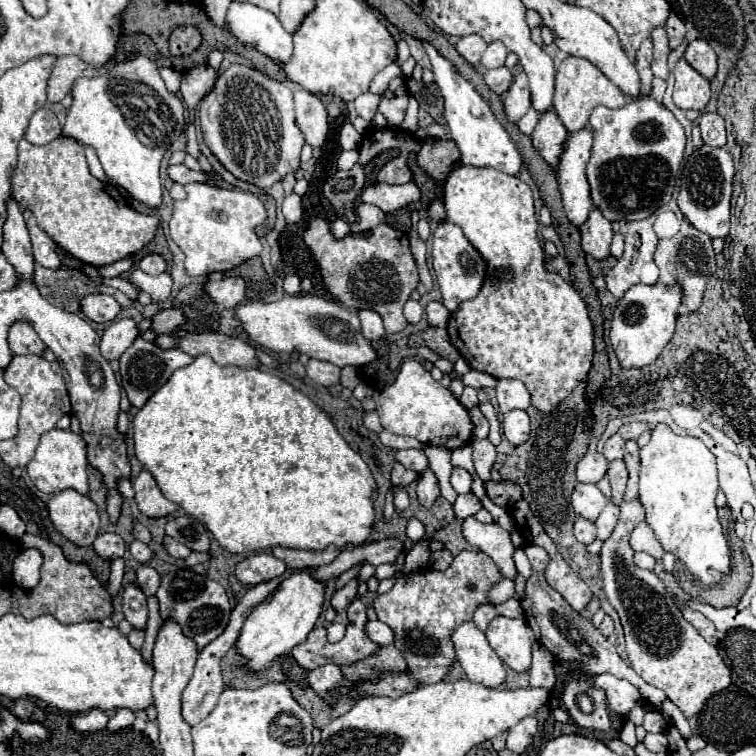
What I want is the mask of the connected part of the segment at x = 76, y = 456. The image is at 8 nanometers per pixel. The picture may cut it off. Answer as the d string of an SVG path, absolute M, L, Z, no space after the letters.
M51 429L41 435L35 457L27 465L27 475L33 479L35 487L43 493L59 493L63 489L75 489L79 493L89 491L87 483L87 445L83 437L75 435L73 431Z

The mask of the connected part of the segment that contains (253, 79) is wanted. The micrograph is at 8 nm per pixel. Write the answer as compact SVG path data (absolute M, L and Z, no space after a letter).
M231 65L225 73L217 77L211 93L207 93L201 99L199 121L201 121L201 131L209 149L235 177L243 181L249 181L261 189L267 189L273 183L281 181L287 173L299 169L299 153L305 139L295 123L293 91L287 87L287 83L275 81L257 69Z

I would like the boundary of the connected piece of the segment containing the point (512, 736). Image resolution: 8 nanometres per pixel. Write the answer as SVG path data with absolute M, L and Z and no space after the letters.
M531 717L531 719L521 719L515 727L509 729L509 735L507 735L507 749L521 755L529 743L533 741L533 735L537 733L537 719Z

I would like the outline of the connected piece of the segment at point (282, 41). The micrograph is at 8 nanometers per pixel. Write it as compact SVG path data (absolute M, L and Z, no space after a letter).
M231 1L227 9L227 27L237 41L255 47L275 61L287 61L293 53L293 37L271 11L257 5Z

